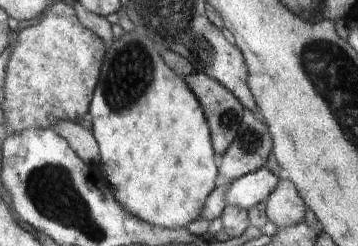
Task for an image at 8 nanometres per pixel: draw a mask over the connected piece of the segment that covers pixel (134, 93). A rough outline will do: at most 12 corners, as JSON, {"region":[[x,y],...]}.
{"region":[[145,34],[107,46],[89,104],[100,170],[162,229],[216,188],[202,110]]}

